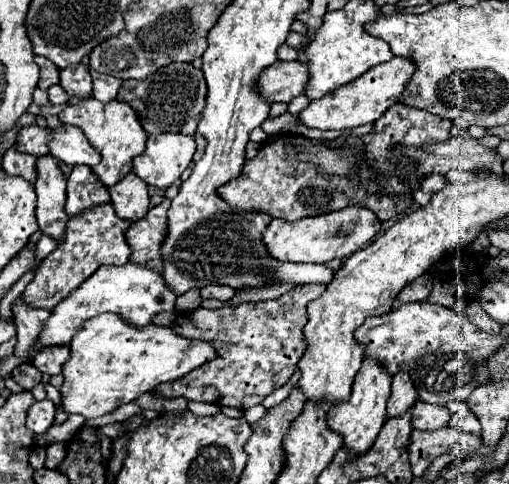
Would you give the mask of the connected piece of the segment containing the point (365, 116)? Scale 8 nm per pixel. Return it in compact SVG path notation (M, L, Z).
M394 57L388 63L376 65L370 71L366 71L364 75L360 75L358 79L354 79L352 83L334 89L332 93L310 101L310 105L300 113L300 121L306 127L316 127L316 129L352 129L358 125L366 125L366 123L374 123L376 119L380 119L384 115L384 111L388 107L392 107L394 103L400 101L402 91L406 89L408 81L412 79L416 71L416 63L412 59L406 57Z

